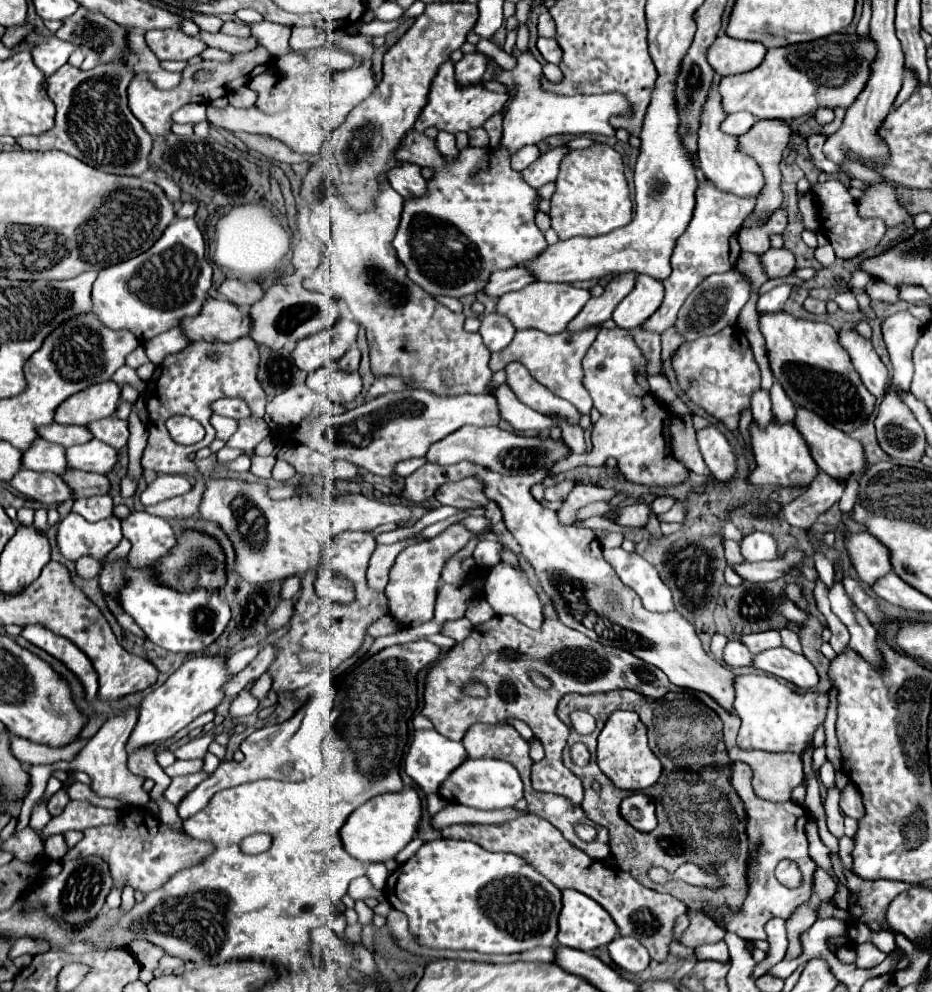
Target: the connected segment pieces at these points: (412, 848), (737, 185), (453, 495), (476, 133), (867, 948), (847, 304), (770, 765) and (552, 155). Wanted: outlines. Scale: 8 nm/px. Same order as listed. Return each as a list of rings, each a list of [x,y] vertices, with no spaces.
[[[416,837],[416,839],[412,839],[412,841],[410,841],[410,843],[408,843],[408,845],[406,845],[398,855],[396,855],[396,861],[402,865],[402,863],[404,863],[404,861],[408,861],[408,859],[410,859],[410,857],[412,857],[412,855],[422,847],[422,845],[424,845],[424,841],[422,841],[422,839],[418,839],[418,837]]]
[[[716,73],[714,81],[712,81],[712,91],[708,91],[708,101],[704,103],[704,113],[700,113],[700,131],[698,131],[700,169],[722,191],[730,191],[730,193],[740,195],[740,197],[758,197],[760,189],[764,187],[764,177],[762,177],[758,163],[750,155],[744,155],[740,151],[736,135],[728,135],[724,131],[720,131],[720,123],[728,117],[728,113],[722,107],[720,93],[718,93],[720,79],[722,79],[722,75]]]
[[[476,477],[442,485],[440,489],[436,489],[436,499],[440,499],[442,505],[450,505],[456,509],[484,509],[488,505],[488,499],[484,495],[484,483],[480,483],[480,479]]]
[[[482,127],[468,131],[468,137],[470,137],[470,145],[474,145],[474,147],[486,147],[488,145],[488,135]]]
[[[862,943],[856,945],[856,966],[869,969],[880,965],[886,959],[886,953],[882,953],[874,943]]]
[[[852,292],[839,294],[834,301],[846,312],[854,313],[859,310],[858,302]]]
[[[722,707],[716,709],[718,717],[724,721],[724,743],[728,747],[728,755],[730,759],[734,761],[744,761],[748,763],[752,769],[754,769],[754,779],[752,779],[752,787],[756,789],[754,793],[762,799],[768,799],[768,801],[789,801],[791,800],[792,791],[798,786],[804,777],[804,770],[802,761],[800,761],[800,755],[796,753],[768,753],[768,751],[746,751],[746,749],[740,749],[736,745],[736,735],[738,735],[738,727],[740,727],[740,719],[730,713],[730,711],[724,711]]]
[[[566,145],[562,147],[554,147],[546,153],[542,153],[528,169],[522,171],[522,177],[524,181],[534,187],[534,189],[540,189],[544,183],[550,183],[556,179],[558,175],[558,169],[560,169],[560,163],[562,159],[570,153],[570,149]]]

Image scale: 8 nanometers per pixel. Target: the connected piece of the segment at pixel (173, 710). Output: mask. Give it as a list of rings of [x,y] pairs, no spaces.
[[[198,655],[182,663],[178,671],[174,671],[164,685],[156,687],[150,691],[142,703],[140,703],[140,713],[138,713],[138,723],[128,737],[128,753],[146,745],[160,743],[172,735],[176,735],[180,729],[184,729],[188,723],[192,723],[198,715],[216,709],[224,695],[220,687],[224,681],[232,677],[230,671],[226,671],[226,659],[224,657],[210,657],[210,655]]]

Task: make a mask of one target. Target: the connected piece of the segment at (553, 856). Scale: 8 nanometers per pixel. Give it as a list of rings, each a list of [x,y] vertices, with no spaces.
[[[524,815],[502,825],[450,825],[442,829],[442,835],[446,839],[474,841],[488,851],[498,849],[504,853],[526,855],[522,859],[534,865],[558,889],[576,889],[592,897],[594,901],[598,901],[616,921],[620,935],[636,937],[648,949],[654,961],[662,963],[668,957],[668,947],[676,937],[674,923],[678,915],[686,913],[686,905],[670,895],[662,895],[662,893],[642,887],[632,875],[628,875],[626,871],[620,871],[618,867],[610,863],[604,865],[602,861],[590,859],[584,851],[572,847],[572,843],[568,843],[550,821],[537,815]]]

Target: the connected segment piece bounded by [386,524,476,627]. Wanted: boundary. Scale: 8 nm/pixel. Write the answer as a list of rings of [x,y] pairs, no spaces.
[[[454,524],[448,527],[438,537],[404,549],[396,563],[390,569],[390,581],[386,585],[386,595],[390,601],[390,615],[400,619],[400,623],[416,627],[420,623],[426,623],[434,617],[434,603],[438,595],[438,581],[440,573],[450,557],[454,557],[476,535],[462,524]]]

